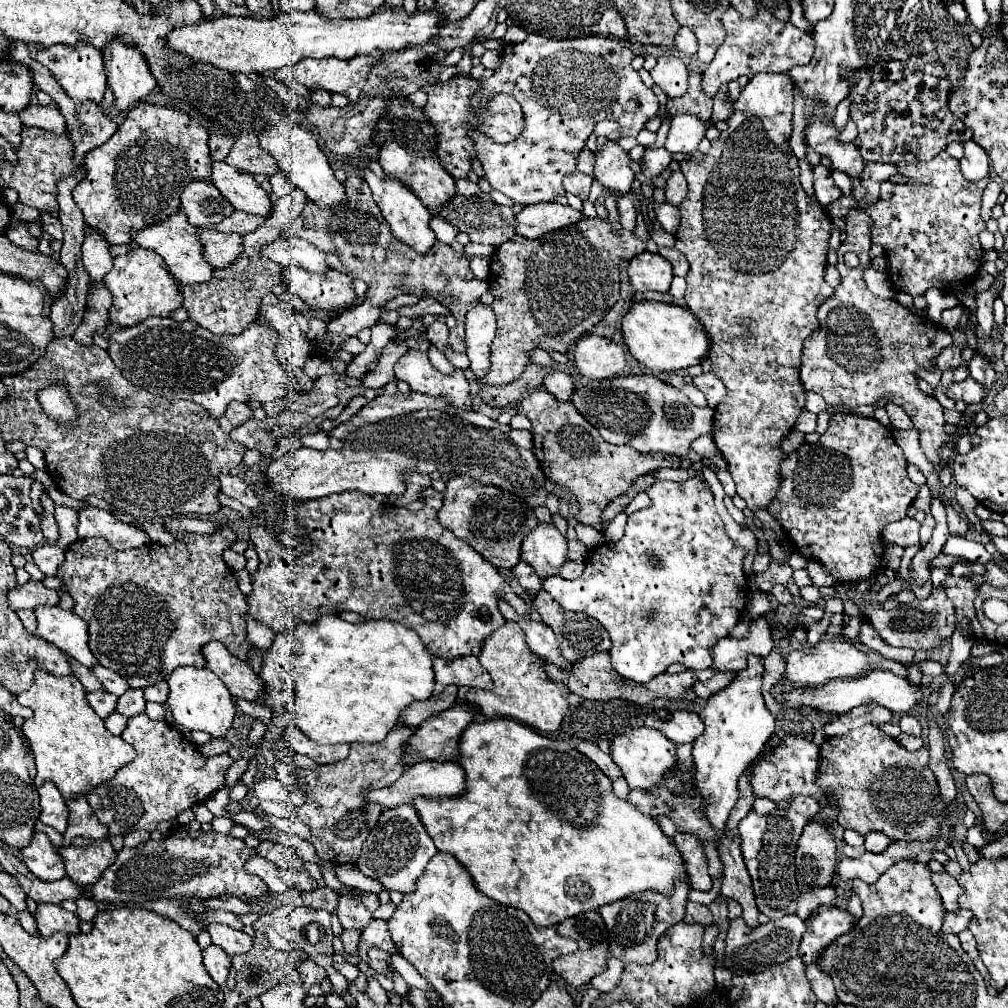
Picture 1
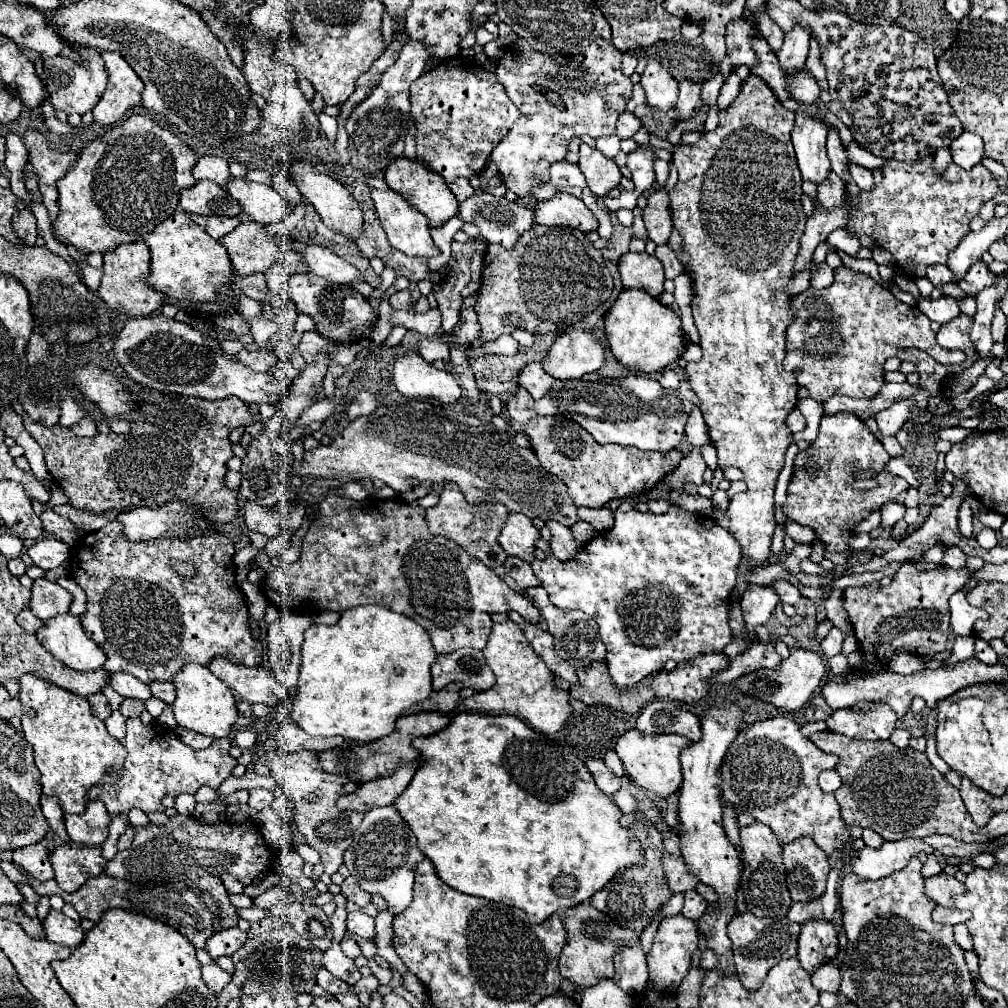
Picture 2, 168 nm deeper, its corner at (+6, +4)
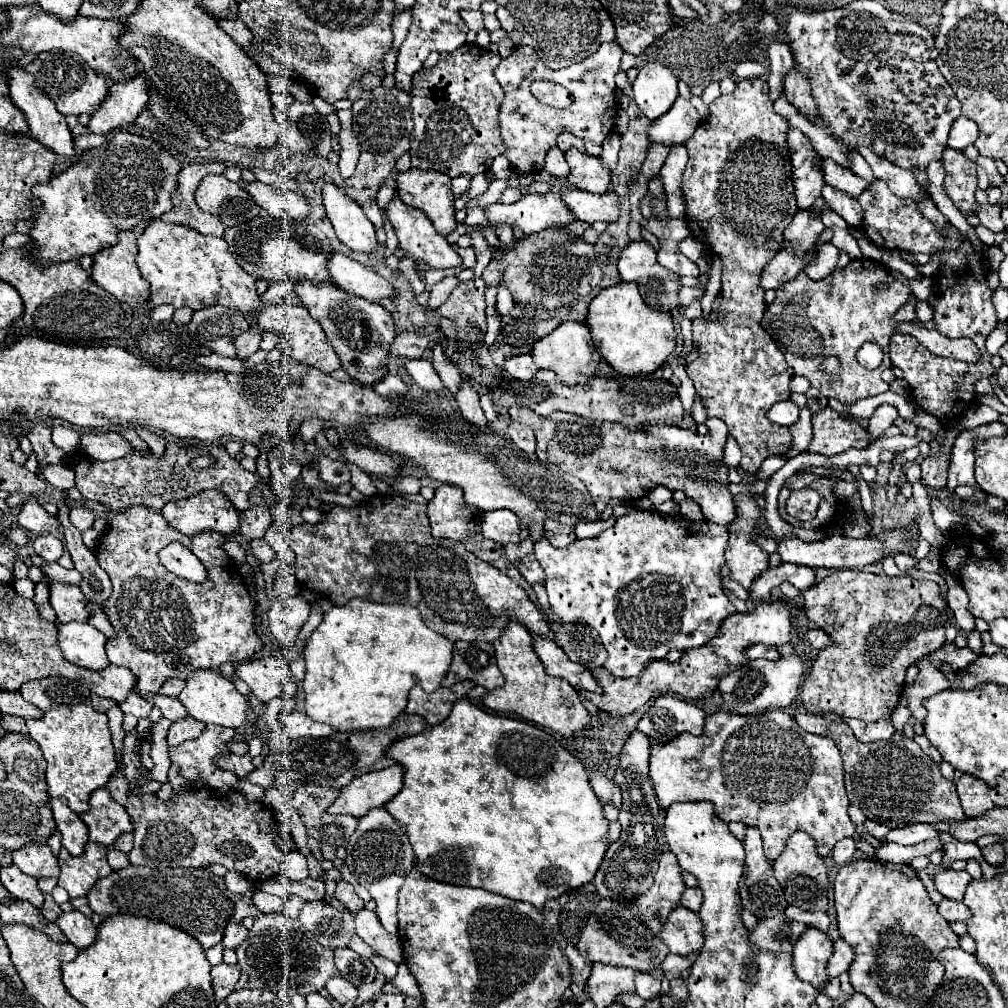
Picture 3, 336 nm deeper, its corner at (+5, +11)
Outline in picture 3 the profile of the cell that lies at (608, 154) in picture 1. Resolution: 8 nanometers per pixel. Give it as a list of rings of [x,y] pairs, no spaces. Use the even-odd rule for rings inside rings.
[[[569,148],[565,152],[565,158],[571,168],[569,178],[565,180],[569,188],[587,190],[593,194],[605,194],[609,190],[611,172],[603,166],[599,158],[583,154],[577,148]]]

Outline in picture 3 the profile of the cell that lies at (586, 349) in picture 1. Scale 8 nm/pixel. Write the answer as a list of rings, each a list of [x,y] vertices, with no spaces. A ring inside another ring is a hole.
[[[563,322],[551,334],[547,334],[545,338],[541,338],[539,342],[533,344],[531,356],[533,356],[533,362],[535,362],[537,368],[555,372],[557,380],[567,384],[567,386],[583,384],[589,376],[595,376],[597,364],[601,360],[597,348],[593,346],[589,328],[583,322]]]

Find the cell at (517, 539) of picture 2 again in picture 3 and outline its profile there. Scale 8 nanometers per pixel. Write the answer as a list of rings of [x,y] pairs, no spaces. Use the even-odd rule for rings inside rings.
[[[511,510],[485,512],[481,518],[481,534],[501,546],[507,542],[521,542],[519,532],[519,518]]]

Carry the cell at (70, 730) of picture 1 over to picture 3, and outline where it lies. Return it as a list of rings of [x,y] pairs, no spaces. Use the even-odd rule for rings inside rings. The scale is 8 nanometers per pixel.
[[[41,678],[21,686],[21,696],[43,710],[43,718],[29,720],[29,736],[41,746],[47,760],[47,784],[53,798],[67,798],[69,808],[77,814],[89,810],[89,796],[97,788],[105,788],[117,768],[115,750],[107,716],[91,708],[91,690],[69,678]]]

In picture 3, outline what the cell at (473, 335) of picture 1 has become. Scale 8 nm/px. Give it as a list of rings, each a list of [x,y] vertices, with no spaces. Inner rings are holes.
[[[463,380],[461,390],[455,394],[455,400],[461,408],[461,414],[463,414],[465,422],[469,422],[477,428],[485,428],[487,420],[485,420],[485,414],[481,410],[481,404],[479,404],[479,394],[473,390],[469,380]]]

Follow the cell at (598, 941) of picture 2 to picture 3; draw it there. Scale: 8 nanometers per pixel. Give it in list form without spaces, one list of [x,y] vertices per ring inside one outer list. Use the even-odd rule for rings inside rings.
[[[663,852],[659,858],[659,870],[655,872],[655,882],[641,898],[631,902],[603,898],[599,902],[593,916],[587,920],[587,926],[583,928],[581,940],[577,944],[579,954],[589,958],[591,962],[629,966],[643,972],[661,966],[661,962],[669,954],[669,948],[661,942],[659,932],[669,912],[679,904],[683,890],[685,890],[685,884],[683,884],[681,868],[677,864],[675,854]]]

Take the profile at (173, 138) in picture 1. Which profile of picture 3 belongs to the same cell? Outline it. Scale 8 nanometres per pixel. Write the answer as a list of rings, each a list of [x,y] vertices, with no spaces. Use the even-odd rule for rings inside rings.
[[[115,132],[105,148],[91,148],[79,156],[75,164],[71,164],[65,172],[53,176],[47,184],[37,184],[33,196],[41,200],[41,208],[31,216],[31,240],[35,248],[35,262],[39,266],[59,264],[67,260],[75,260],[81,256],[93,256],[103,248],[117,244],[117,234],[121,230],[131,230],[135,226],[147,226],[153,218],[159,218],[171,206],[171,192],[177,188],[177,174],[181,164],[165,152],[155,140],[129,134]]]

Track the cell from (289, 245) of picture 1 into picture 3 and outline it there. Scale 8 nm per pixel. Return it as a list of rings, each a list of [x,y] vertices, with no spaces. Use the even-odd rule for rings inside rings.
[[[333,254],[327,262],[327,270],[339,288],[369,302],[379,302],[381,298],[393,300],[397,296],[395,288],[383,276],[375,274],[345,254]]]

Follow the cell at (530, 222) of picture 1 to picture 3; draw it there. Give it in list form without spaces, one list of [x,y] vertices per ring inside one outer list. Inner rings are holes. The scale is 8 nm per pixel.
[[[575,188],[561,192],[561,198],[581,222],[617,222],[619,218],[619,196],[615,192],[607,192],[601,196]]]

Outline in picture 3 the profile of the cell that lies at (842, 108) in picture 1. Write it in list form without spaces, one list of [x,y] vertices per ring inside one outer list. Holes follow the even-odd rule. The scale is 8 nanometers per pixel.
[[[823,160],[823,166],[825,166],[823,168],[823,180],[825,180],[825,184],[831,184],[837,190],[843,190],[851,198],[857,198],[869,186],[867,180],[855,176],[849,168],[843,168],[843,166],[835,164],[833,160]]]

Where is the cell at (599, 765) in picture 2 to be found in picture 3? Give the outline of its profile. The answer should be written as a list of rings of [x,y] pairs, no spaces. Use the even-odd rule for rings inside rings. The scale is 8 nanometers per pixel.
[[[591,774],[591,788],[601,802],[621,808],[621,790],[611,778],[607,778],[605,774]]]

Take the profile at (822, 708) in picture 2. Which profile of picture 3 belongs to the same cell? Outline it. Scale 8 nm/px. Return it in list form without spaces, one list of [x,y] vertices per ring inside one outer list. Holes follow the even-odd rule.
[[[835,570],[831,576],[823,578],[819,584],[815,584],[813,588],[809,588],[807,592],[803,592],[805,598],[805,614],[809,618],[809,622],[813,622],[817,628],[821,628],[831,640],[833,646],[825,646],[817,652],[817,658],[811,662],[811,670],[807,670],[807,676],[801,684],[801,704],[807,712],[811,714],[825,714],[825,712],[835,712],[843,718],[857,718],[863,722],[877,722],[877,720],[891,720],[893,710],[899,704],[901,692],[903,692],[903,684],[905,684],[905,672],[907,668],[917,662],[923,656],[929,656],[931,652],[939,650],[945,642],[945,620],[947,616],[947,604],[945,600],[939,596],[939,586],[935,582],[927,582],[927,580],[913,580],[909,576],[879,576],[879,574],[869,574],[869,572],[861,572],[861,570]]]

